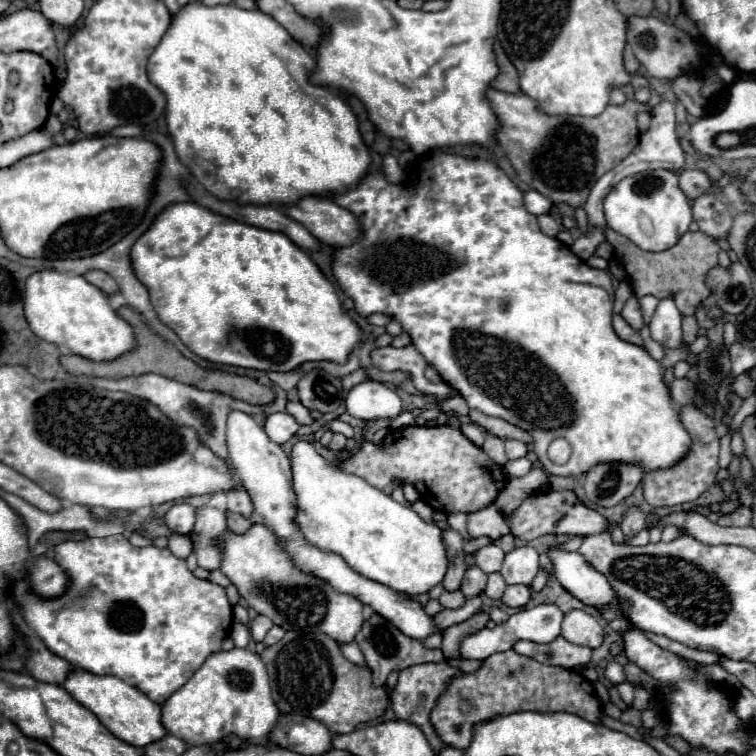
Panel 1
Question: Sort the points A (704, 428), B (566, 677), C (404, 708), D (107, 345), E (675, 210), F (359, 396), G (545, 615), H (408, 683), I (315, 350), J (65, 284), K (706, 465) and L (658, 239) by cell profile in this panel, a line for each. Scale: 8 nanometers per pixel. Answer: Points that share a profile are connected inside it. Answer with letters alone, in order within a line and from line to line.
A K
B
C H
D J
E L
F
G
I

